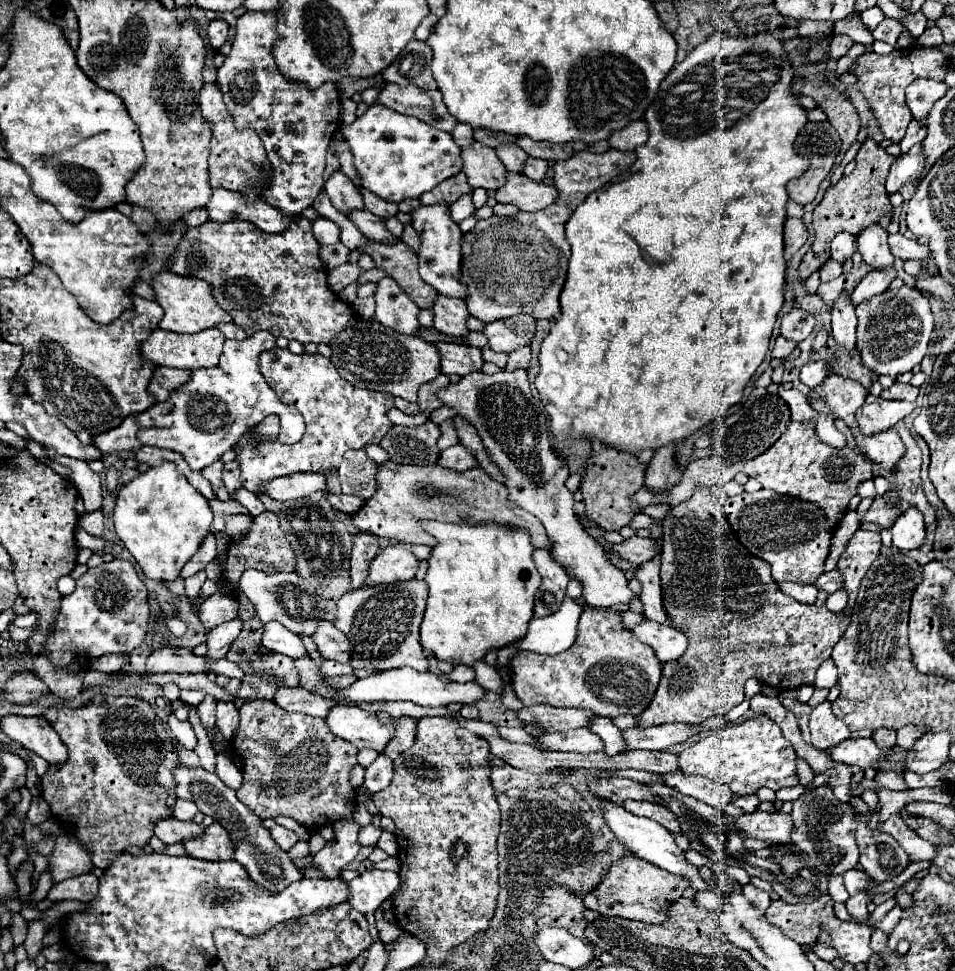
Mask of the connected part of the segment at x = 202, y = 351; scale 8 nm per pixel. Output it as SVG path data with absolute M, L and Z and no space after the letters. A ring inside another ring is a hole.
M161 328L151 332L151 338L147 338L141 344L141 356L155 362L157 366L171 366L171 368L213 368L219 362L221 350L223 350L225 336L217 328L207 328L199 334L175 334L175 332L165 332Z

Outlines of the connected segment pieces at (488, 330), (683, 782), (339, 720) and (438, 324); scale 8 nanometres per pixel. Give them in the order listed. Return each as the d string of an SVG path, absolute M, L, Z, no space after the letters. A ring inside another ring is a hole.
M517 314L511 318L485 324L483 334L489 338L489 348L493 352L509 354L519 346L531 344L531 338L535 336L535 322L537 320L529 314Z
M681 770L679 772L671 772L671 774L665 774L665 784L681 794L687 794L687 796L693 796L705 804L711 804L719 810L725 810L729 804L731 804L731 798L735 796L731 790L727 790L727 786L723 784L717 784L717 782L711 782L709 778L705 776L689 776L689 774L683 774Z
M335 706L325 720L335 736L355 744L359 750L373 748L383 752L383 748L395 736L393 722L389 726L381 724L377 714L363 712L355 706Z
M437 296L433 314L435 314L435 328L439 332L447 336L455 336L455 338L463 338L469 334L469 328L467 328L469 312L463 300Z

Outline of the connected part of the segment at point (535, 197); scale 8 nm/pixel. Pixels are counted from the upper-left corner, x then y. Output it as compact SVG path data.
M507 174L505 186L495 192L497 202L507 202L523 212L539 212L559 198L559 190L549 184L529 180L525 174Z

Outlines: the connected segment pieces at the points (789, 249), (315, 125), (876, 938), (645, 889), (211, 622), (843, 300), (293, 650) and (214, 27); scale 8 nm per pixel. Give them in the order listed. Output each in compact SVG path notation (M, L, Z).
M787 218L785 222L785 254L793 256L809 238L809 232L801 218Z
M245 12L237 20L237 36L231 54L217 70L217 86L235 126L251 126L261 138L273 172L271 186L251 186L251 190L243 190L241 196L247 202L263 200L275 206L283 216L293 216L311 208L323 190L325 156L331 138L339 130L337 116L341 98L331 82L309 90L305 84L289 82L279 74L271 56L275 24L277 16L271 12Z
M873 930L873 938L871 938L871 946L877 954L883 954L885 952L885 946L887 946L888 936L883 930Z
M627 856L611 866L603 882L593 892L583 896L583 902L585 902L585 908L605 916L619 916L619 918L641 920L649 924L661 924L667 920L667 910L671 902L677 902L677 898L683 894L687 886L689 882L683 878L677 878L667 870L661 870L641 858Z
M217 592L201 604L199 618L201 618L205 630L213 630L215 626L229 622L231 618L237 618L237 608L239 608L237 598Z
M839 294L839 298L833 304L833 338L847 350L855 348L855 328L857 328L857 316L855 306L849 298L849 294Z
M269 622L265 624L263 632L263 646L267 650L275 650L281 654L287 654L291 658L301 658L307 654L301 638L287 628L283 628L279 622Z
M213 20L209 24L209 30L207 30L207 42L213 50L219 50L225 42L227 42L227 22L225 20Z

